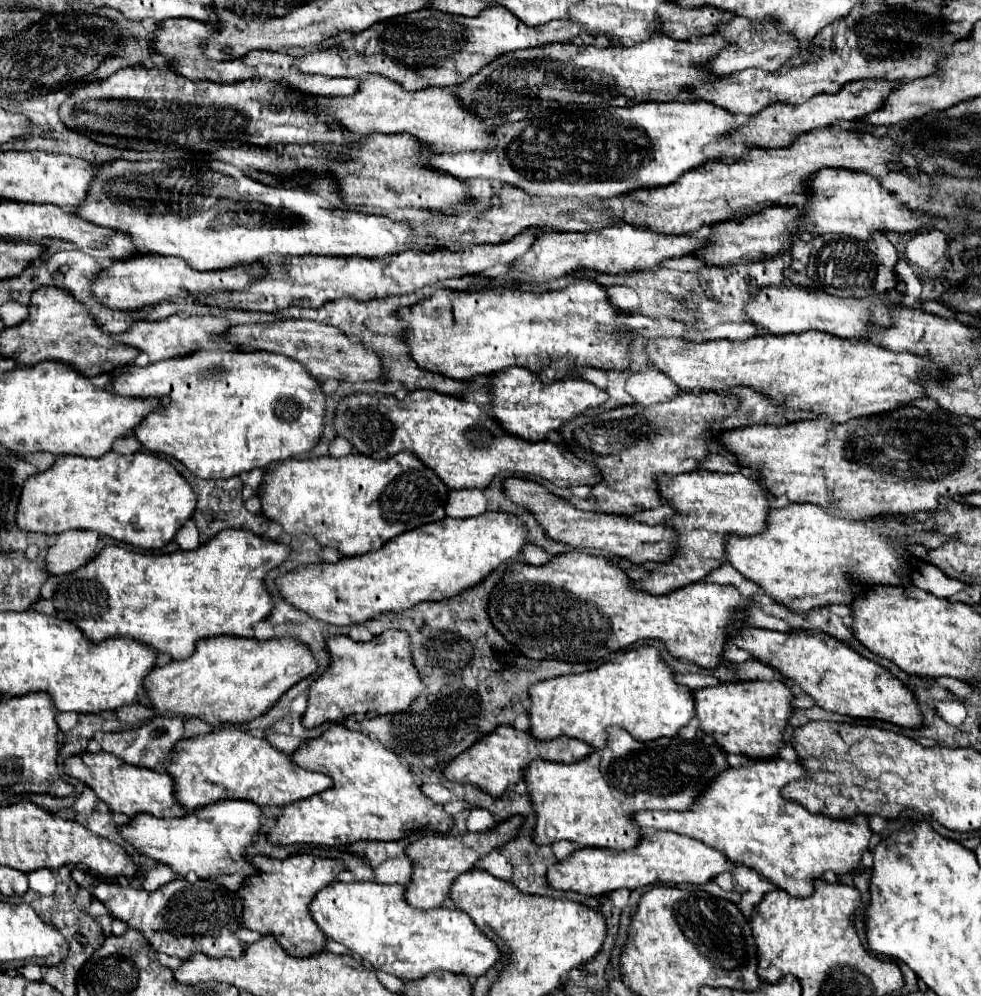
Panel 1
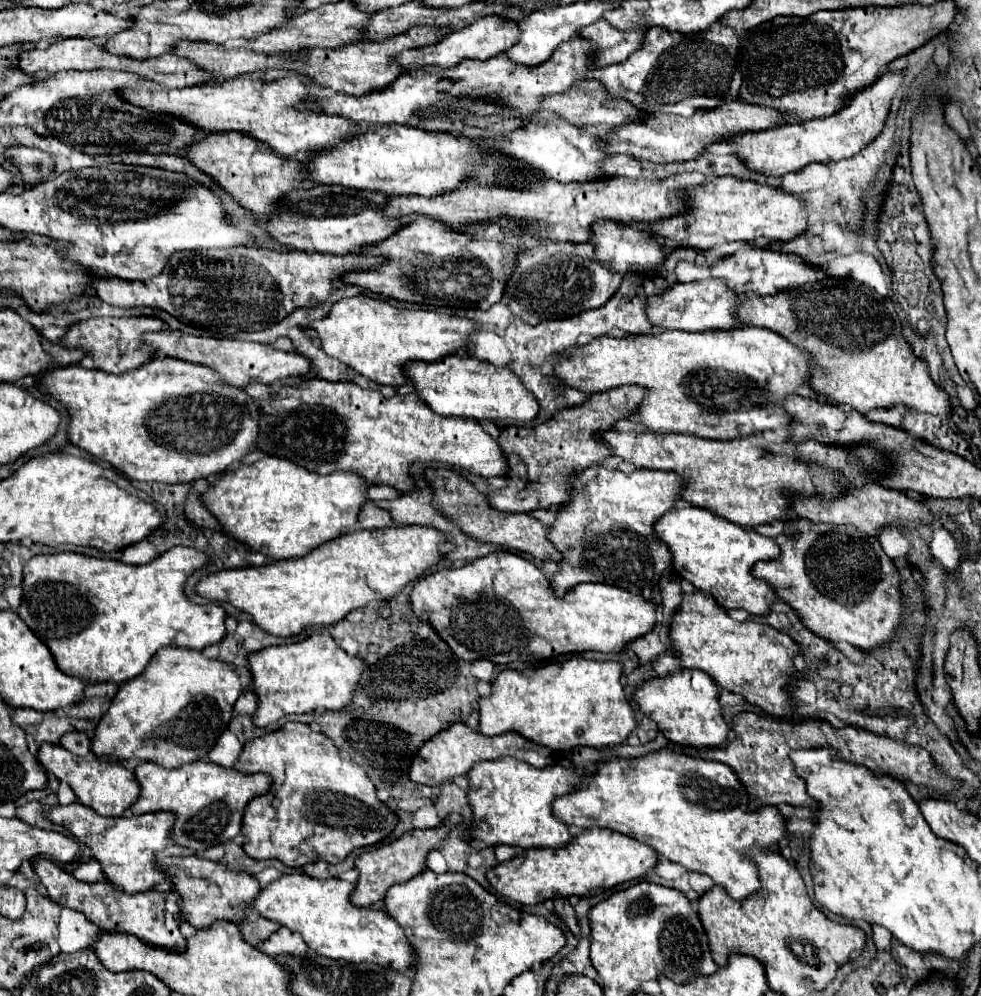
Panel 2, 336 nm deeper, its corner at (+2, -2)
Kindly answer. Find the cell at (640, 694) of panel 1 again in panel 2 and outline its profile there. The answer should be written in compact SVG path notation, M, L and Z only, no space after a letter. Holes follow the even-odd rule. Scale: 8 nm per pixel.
M577 656L542 667L526 667L522 671L500 671L498 677L492 681L490 695L478 701L478 731L488 737L506 731L516 731L522 737L554 751L572 751L574 747L606 747L622 743L628 733L636 729L636 719L630 703L624 697L620 675L622 665L618 661L586 661Z

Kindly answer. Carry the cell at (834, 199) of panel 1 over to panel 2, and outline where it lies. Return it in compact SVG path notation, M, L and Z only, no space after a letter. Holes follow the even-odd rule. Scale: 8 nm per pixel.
M716 177L700 187L688 189L684 211L672 219L650 223L650 233L684 243L684 247L706 251L714 245L732 241L754 241L766 237L770 241L790 241L806 229L806 211L796 195L784 195L770 185L740 181L736 177Z

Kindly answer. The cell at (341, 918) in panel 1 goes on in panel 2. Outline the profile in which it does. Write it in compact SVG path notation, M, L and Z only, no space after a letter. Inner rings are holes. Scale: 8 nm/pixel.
M284 873L280 879L274 879L260 889L256 899L250 903L250 909L270 921L288 927L294 933L300 933L312 951L328 959L344 959L354 963L372 961L380 967L410 971L414 953L406 943L404 929L400 929L400 925L396 925L396 921L392 921L384 911L354 907L348 899L352 889L354 883L334 877L314 879L304 873Z

